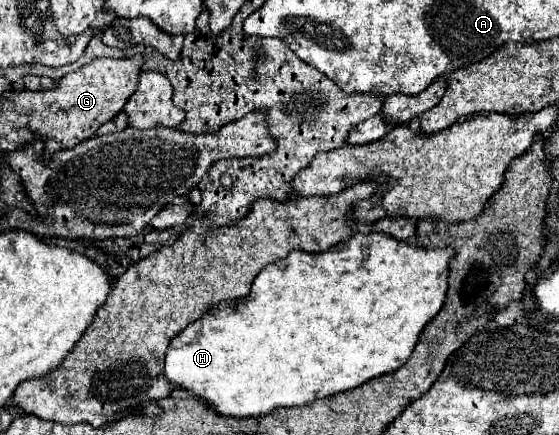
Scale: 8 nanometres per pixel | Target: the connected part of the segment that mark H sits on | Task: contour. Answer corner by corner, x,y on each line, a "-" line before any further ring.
355,232
347,242
341,242
327,252
311,254
303,250
291,250
287,258
265,266
257,278
253,280
253,288
249,296
239,298
235,302
221,302
215,304
211,310
207,310
197,322
191,322
185,330
173,336
169,342
167,354
165,354
165,378
169,384
175,384
181,390
191,392
195,398
203,400
209,410
213,410
219,416
227,418
247,418
247,416
265,416
271,414
277,408
291,408
291,406
305,406
317,398
333,396
337,392
345,392
349,388
361,386
365,380
371,380
375,376
395,372
401,368
407,358
411,356
419,334
423,326
441,310
445,292
447,292
447,274
449,274
449,258
453,256
453,248
417,248
415,244
399,242
383,232
371,232
361,234

